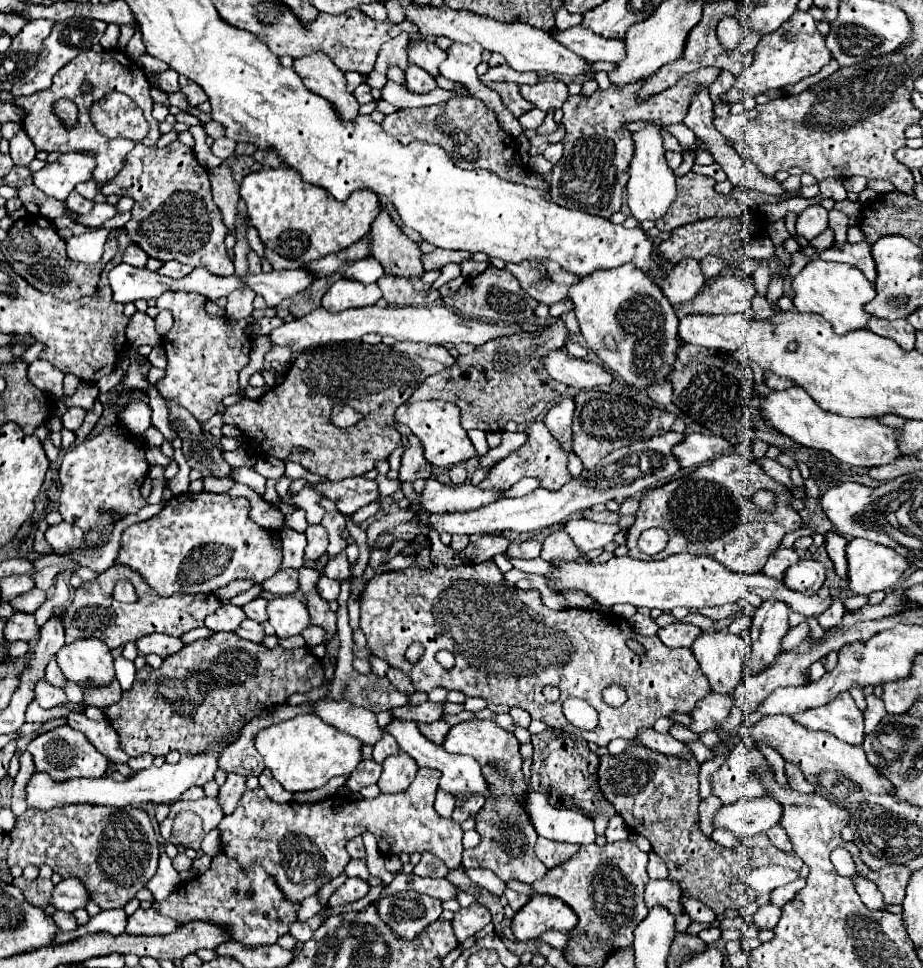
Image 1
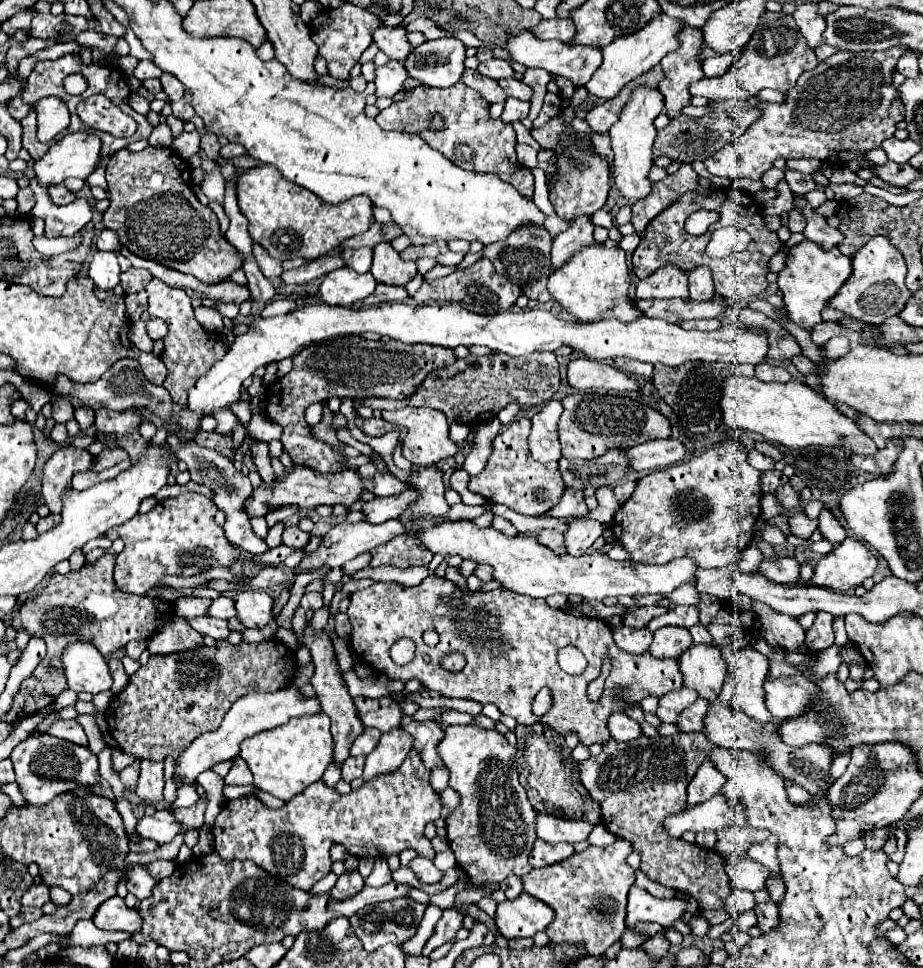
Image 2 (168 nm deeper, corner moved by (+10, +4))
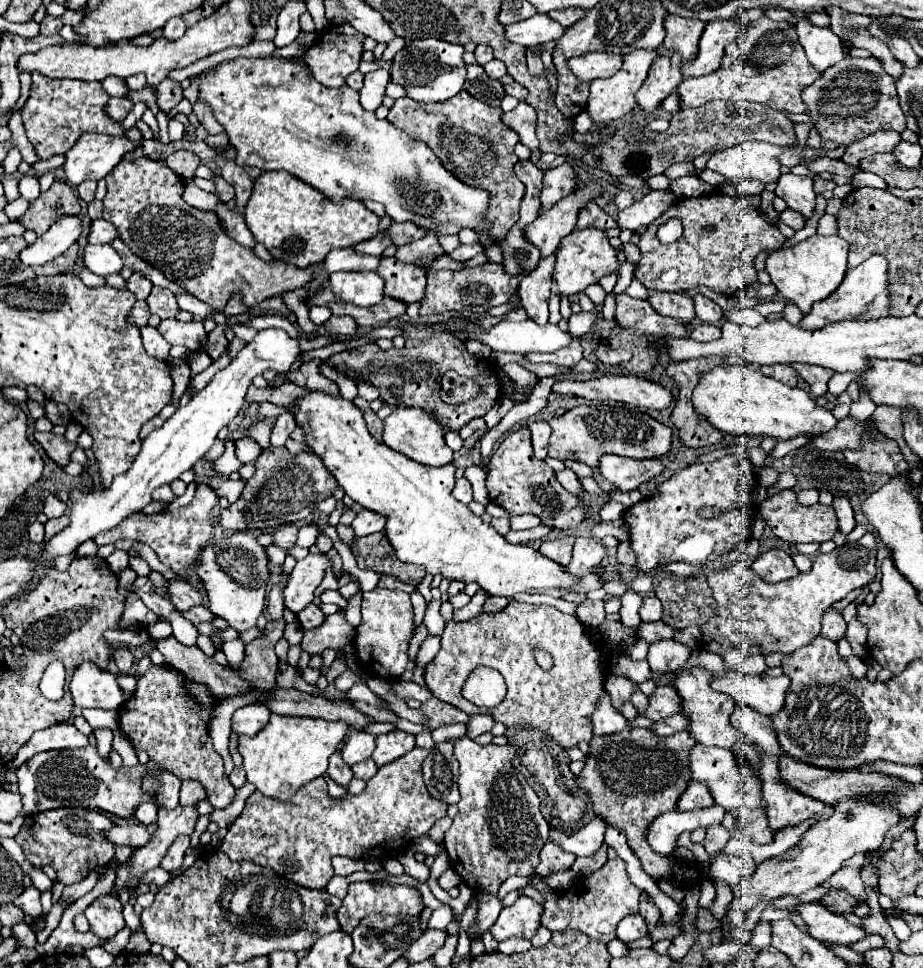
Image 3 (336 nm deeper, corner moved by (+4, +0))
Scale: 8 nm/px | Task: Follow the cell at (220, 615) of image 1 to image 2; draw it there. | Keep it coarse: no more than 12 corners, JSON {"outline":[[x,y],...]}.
{"outline":[[178,598],[180,618],[208,616],[210,598]]}

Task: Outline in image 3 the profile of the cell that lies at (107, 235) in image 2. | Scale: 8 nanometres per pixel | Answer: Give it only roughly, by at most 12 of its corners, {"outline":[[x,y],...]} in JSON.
{"outline":[[104,218],[92,220],[88,242],[108,244],[118,232]]}

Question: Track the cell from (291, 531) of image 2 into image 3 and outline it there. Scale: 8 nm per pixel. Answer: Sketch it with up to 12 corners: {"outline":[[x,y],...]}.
{"outline":[[278,526],[272,532],[272,544],[288,550],[296,544],[298,528]]}

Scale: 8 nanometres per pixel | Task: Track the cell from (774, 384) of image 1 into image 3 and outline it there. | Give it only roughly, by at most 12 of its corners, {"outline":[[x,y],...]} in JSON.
{"outline":[[790,364],[762,366],[772,376],[788,386],[796,386],[798,372]]}

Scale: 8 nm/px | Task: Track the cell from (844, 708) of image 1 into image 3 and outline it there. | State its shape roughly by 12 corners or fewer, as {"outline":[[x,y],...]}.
{"outline":[[728,670],[712,688],[760,714],[782,708],[788,676]]}

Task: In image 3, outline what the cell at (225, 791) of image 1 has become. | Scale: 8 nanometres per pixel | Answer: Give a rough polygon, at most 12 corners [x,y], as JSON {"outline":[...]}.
{"outline":[[178,838],[170,846],[160,866],[164,870],[180,868],[190,838]]}

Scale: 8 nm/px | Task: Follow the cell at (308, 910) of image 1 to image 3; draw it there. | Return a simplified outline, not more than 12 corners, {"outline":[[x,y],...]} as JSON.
{"outline":[[334,876],[326,890],[342,900],[348,892],[348,880]]}

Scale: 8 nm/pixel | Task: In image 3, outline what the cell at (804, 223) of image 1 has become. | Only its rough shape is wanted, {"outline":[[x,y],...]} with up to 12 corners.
{"outline":[[790,208],[780,214],[780,220],[794,230],[804,228],[804,218]]}

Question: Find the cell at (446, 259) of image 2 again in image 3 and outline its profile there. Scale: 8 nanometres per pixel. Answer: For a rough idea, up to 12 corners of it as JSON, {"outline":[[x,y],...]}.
{"outline":[[480,242],[460,244],[450,256],[466,262],[480,254]]}

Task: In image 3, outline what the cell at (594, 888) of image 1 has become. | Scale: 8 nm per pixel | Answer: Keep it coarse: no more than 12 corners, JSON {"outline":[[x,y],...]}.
{"outline":[[608,860],[576,882],[576,900],[540,880],[542,926],[580,930],[608,944],[638,914],[626,862]]}

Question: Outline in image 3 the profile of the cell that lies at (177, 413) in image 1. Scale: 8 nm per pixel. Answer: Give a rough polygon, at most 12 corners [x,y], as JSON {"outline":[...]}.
{"outline":[[212,478],[210,486],[230,504],[242,494],[244,480]]}

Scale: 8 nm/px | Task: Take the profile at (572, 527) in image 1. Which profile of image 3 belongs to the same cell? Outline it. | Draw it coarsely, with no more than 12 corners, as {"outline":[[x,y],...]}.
{"outline":[[576,538],[570,574],[582,576],[606,556],[602,542]]}

